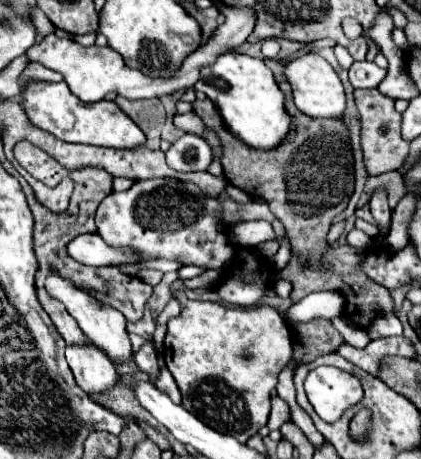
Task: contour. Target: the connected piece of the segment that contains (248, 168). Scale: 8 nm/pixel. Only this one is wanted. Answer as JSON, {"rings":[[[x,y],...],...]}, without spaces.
{"rings":[[[285,95],[285,99],[287,109],[293,115],[293,129],[275,153],[255,153],[255,149],[247,149],[237,137],[231,137],[219,117],[219,111],[209,99],[197,99],[193,103],[193,113],[197,113],[205,127],[219,137],[223,147],[221,165],[227,181],[251,197],[263,197],[273,215],[285,225],[293,247],[293,255],[283,269],[283,279],[293,285],[291,301],[297,303],[315,291],[337,291],[345,297],[343,315],[353,325],[367,331],[379,315],[393,313],[393,297],[383,285],[373,283],[365,273],[357,271],[363,253],[331,251],[327,247],[331,221],[347,207],[355,185],[349,131],[343,121],[311,119],[305,113],[299,113],[289,95]]]}

